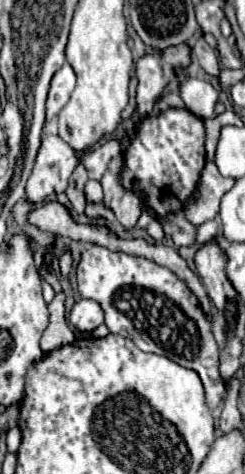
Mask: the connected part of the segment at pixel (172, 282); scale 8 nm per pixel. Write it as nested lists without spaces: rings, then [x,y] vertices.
[[[90,244],[76,266],[76,274],[80,296],[96,300],[102,306],[106,326],[112,334],[132,340],[142,352],[166,356],[194,370],[204,384],[208,408],[214,410],[220,404],[226,388],[218,374],[218,348],[208,318],[198,298],[174,272],[146,258]]]

